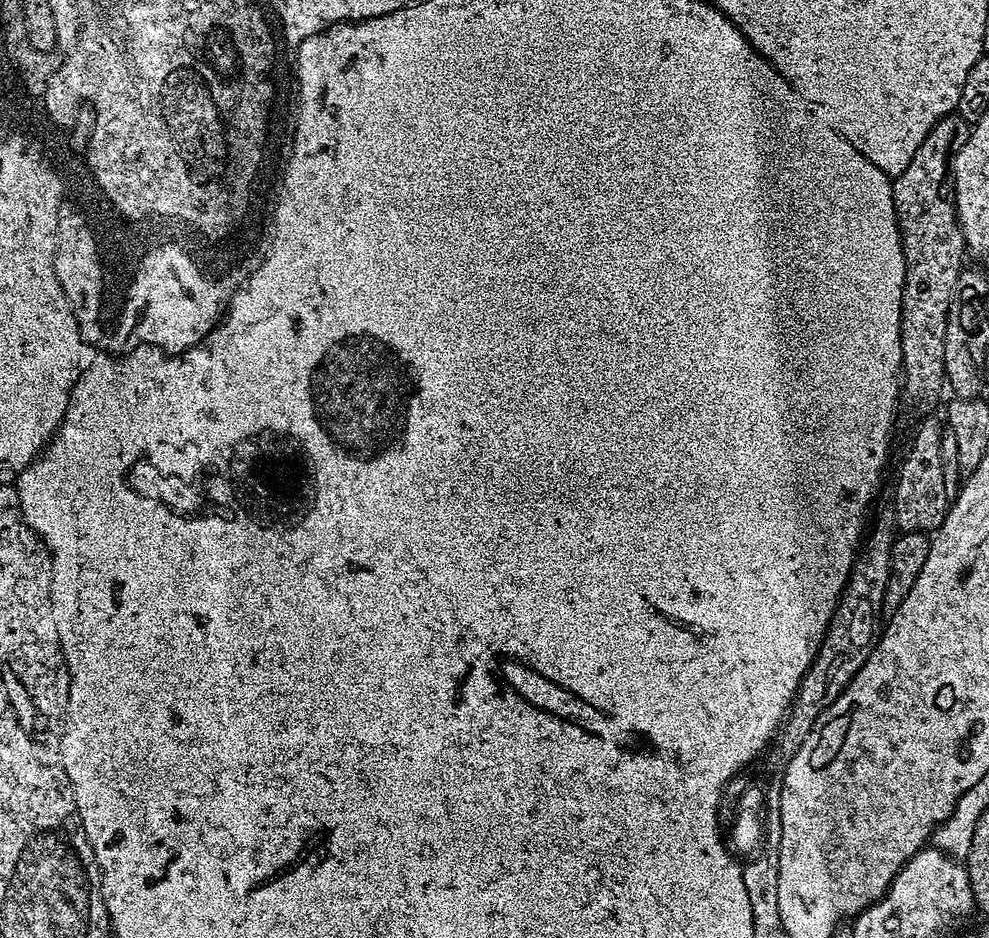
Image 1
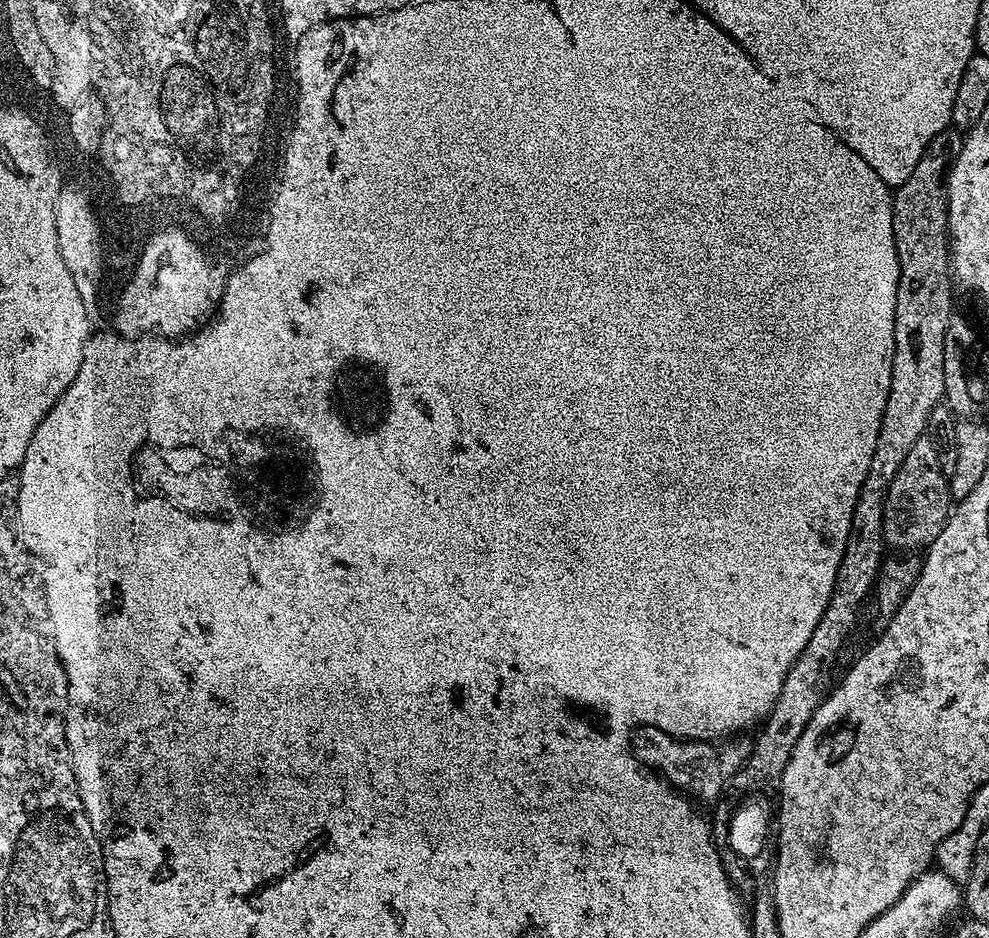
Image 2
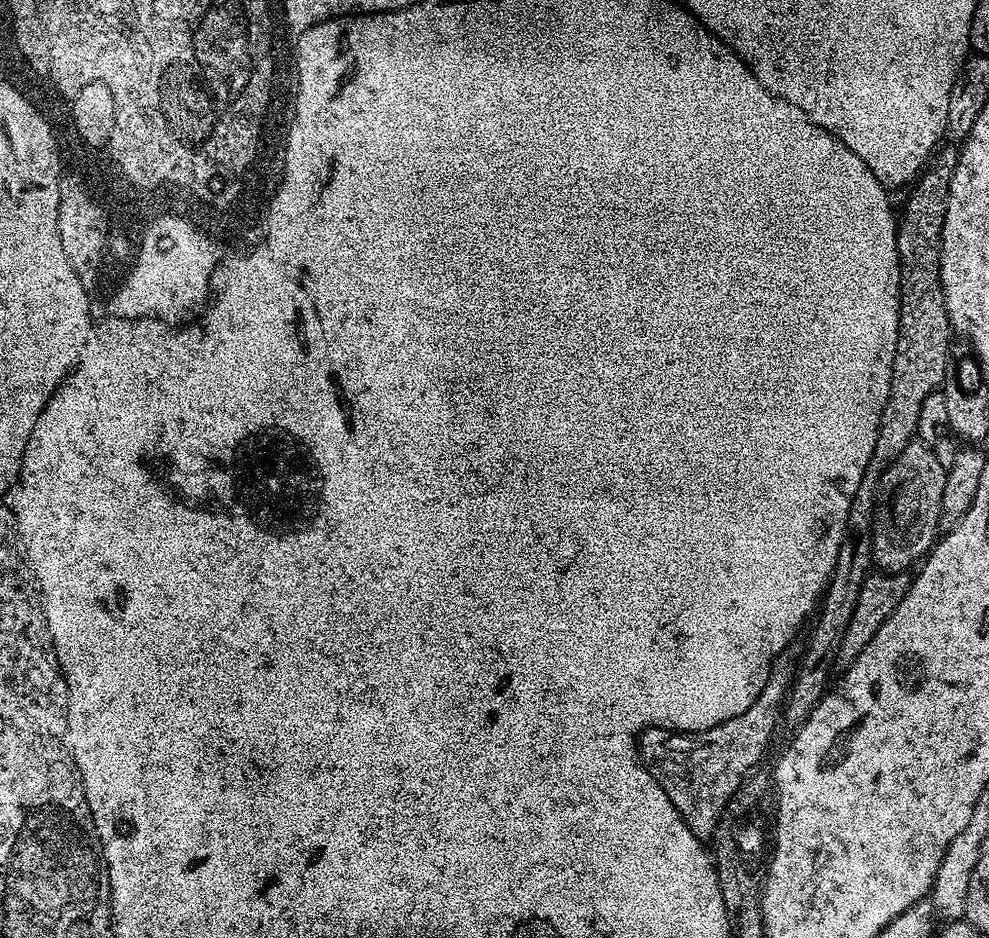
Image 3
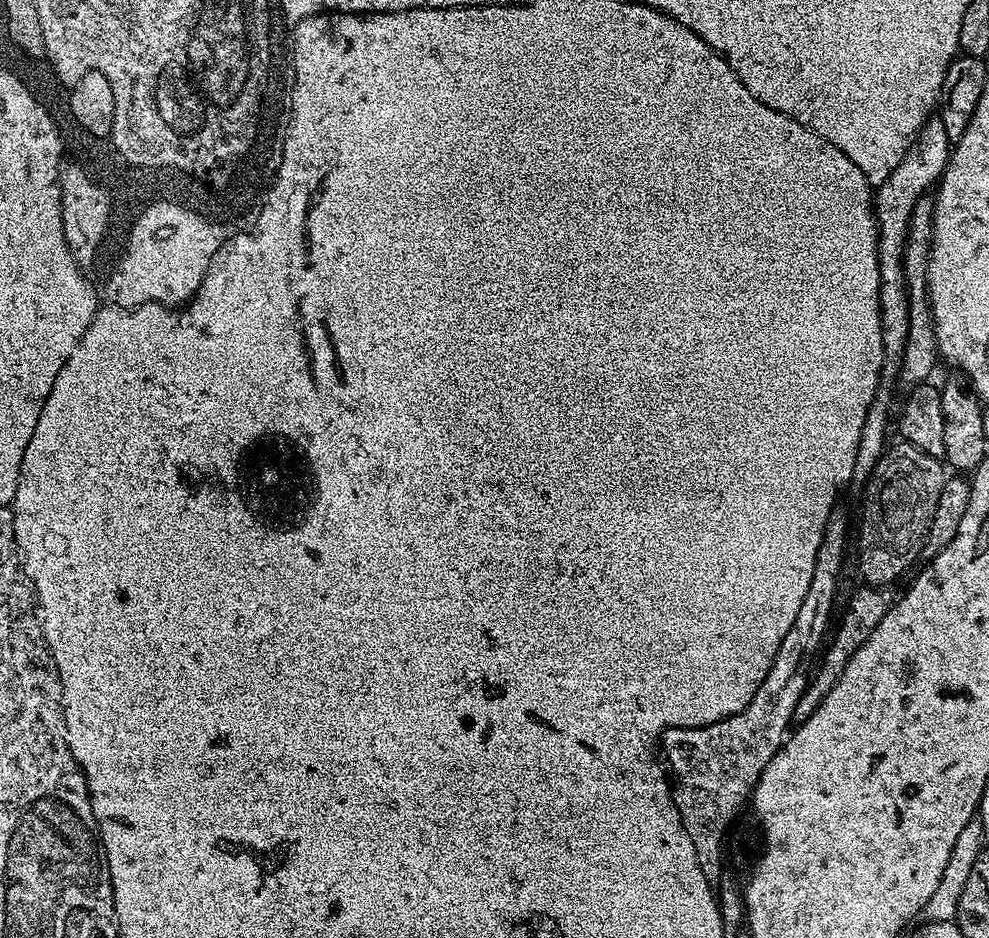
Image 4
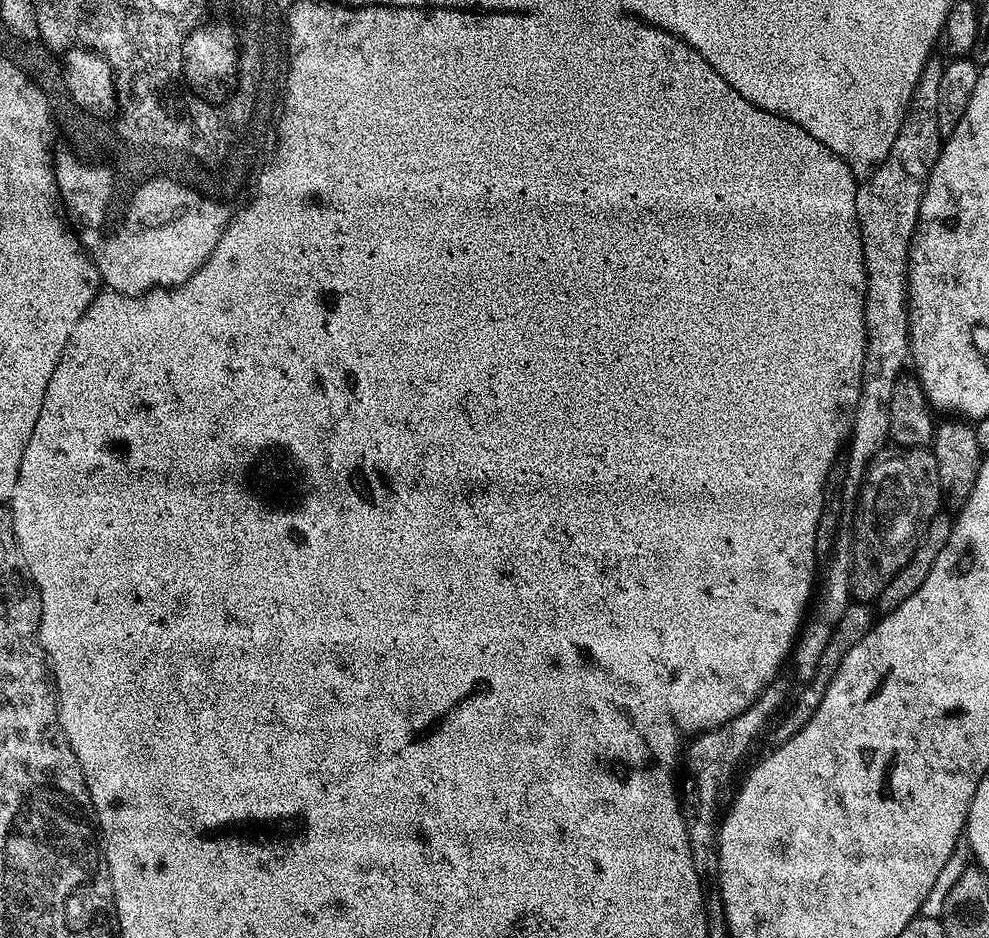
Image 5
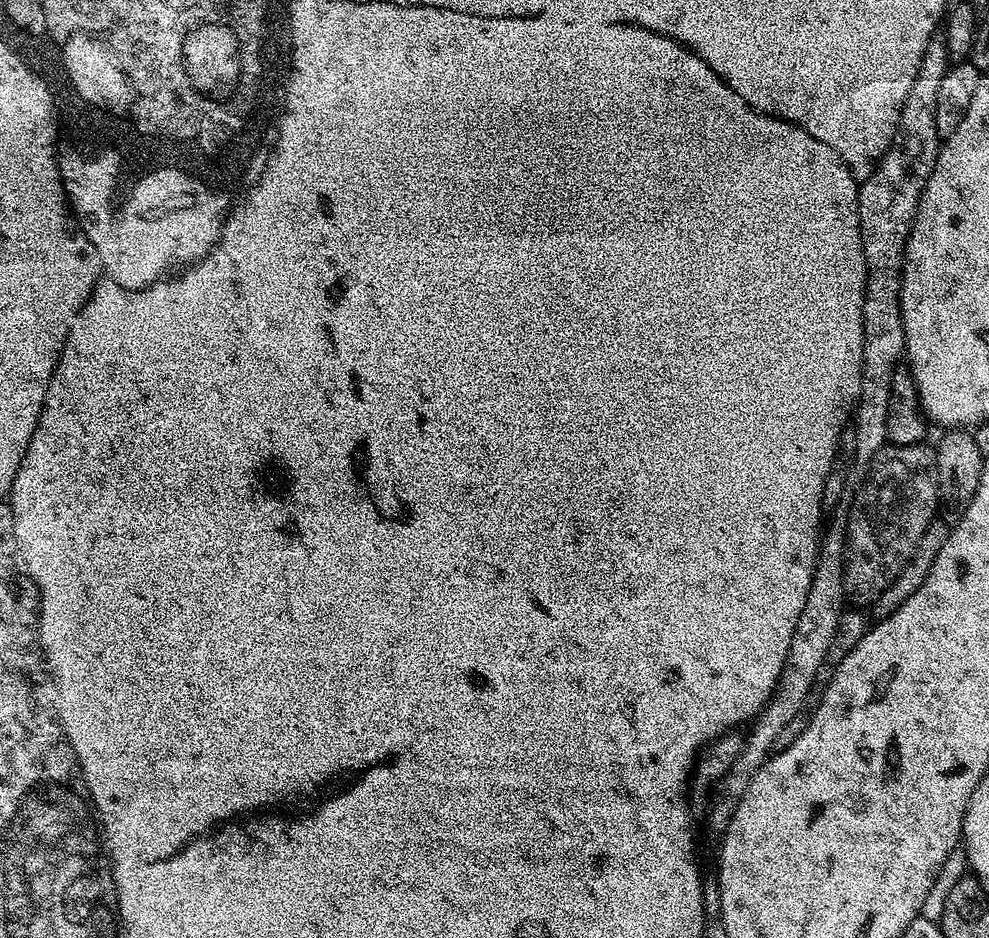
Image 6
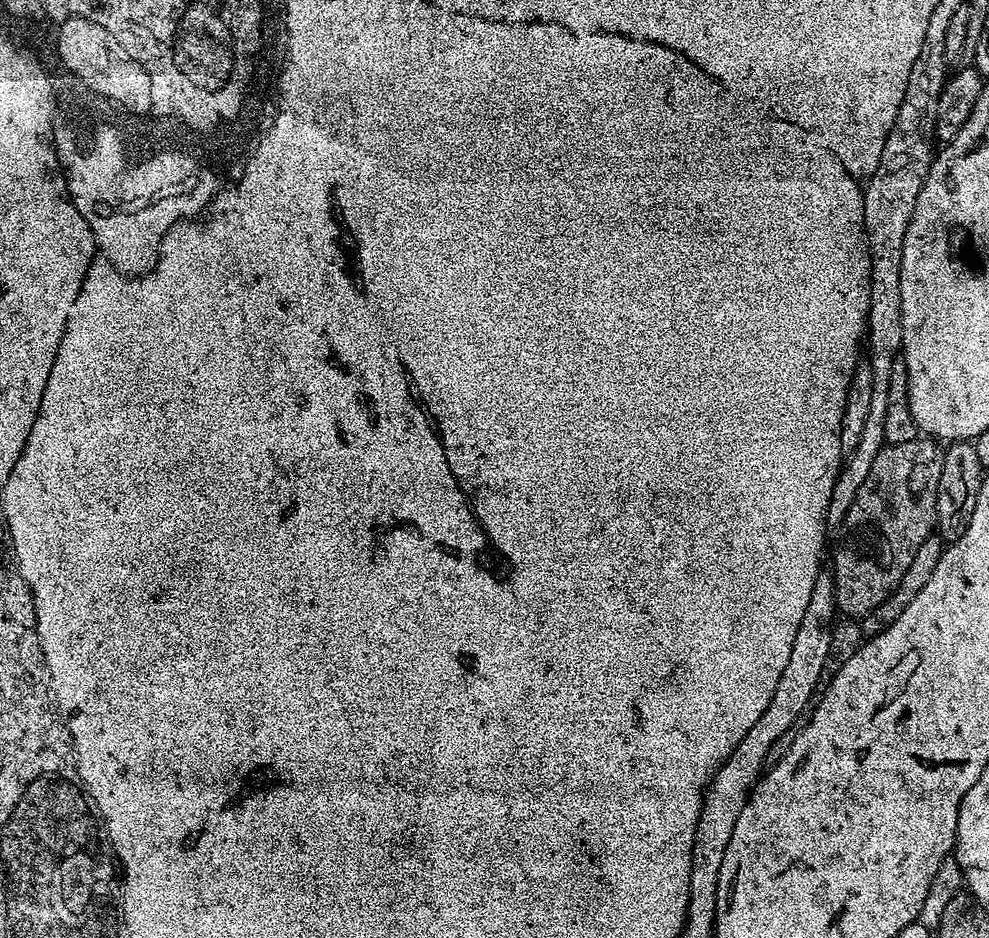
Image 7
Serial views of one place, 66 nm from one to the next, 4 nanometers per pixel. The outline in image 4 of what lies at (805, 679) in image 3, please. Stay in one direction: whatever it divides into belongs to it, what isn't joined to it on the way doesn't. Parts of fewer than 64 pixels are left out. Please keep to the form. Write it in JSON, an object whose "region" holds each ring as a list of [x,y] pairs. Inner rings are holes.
{"region":[[[925,194],[914,206],[910,214],[908,237],[904,243],[904,284],[908,288],[908,333],[904,352],[898,361],[899,383],[915,386],[929,379],[932,367],[938,364],[938,353],[934,343],[934,333],[930,319],[928,302],[928,261],[932,259],[932,223],[936,209],[933,197]]]}

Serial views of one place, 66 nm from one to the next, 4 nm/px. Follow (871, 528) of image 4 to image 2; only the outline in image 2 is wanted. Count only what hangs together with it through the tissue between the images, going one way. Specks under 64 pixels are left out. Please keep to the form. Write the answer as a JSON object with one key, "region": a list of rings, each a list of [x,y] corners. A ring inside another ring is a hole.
{"region":[[[922,438],[910,446],[906,462],[902,462],[898,474],[894,474],[884,503],[884,542],[889,549],[904,554],[927,549],[947,524],[950,515],[948,477],[939,465],[939,456],[937,445],[935,447],[928,438]]]}

